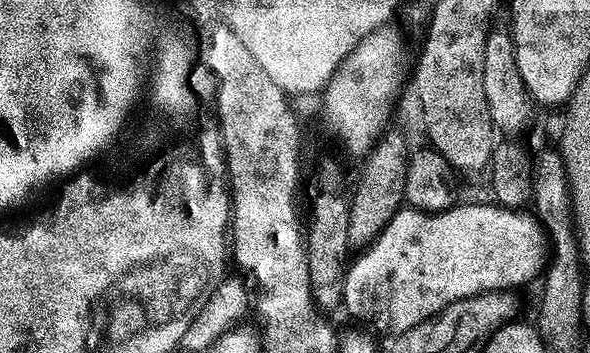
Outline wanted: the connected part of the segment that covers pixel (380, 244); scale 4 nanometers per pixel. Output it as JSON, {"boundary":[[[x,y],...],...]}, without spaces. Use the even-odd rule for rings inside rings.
{"boundary":[[[457,203],[442,213],[424,213],[422,209],[412,207],[398,209],[380,233],[362,248],[366,249],[348,262],[345,282],[341,284],[343,309],[374,334],[396,335],[411,331],[411,327],[443,312],[459,299],[480,293],[513,291],[518,288],[516,285],[531,280],[536,273],[537,277],[547,259],[547,247],[538,222],[532,216],[524,217],[524,212],[505,210],[496,203],[488,204]]]}

